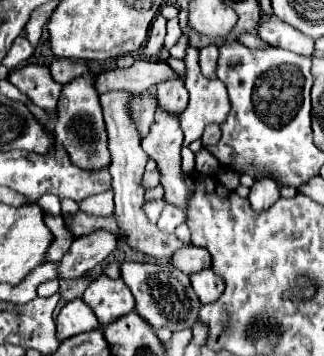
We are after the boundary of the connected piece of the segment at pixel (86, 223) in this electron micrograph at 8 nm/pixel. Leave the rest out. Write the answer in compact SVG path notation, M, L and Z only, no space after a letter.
M77 212L73 218L65 218L65 224L75 234L75 238L79 238L83 234L89 234L93 230L99 230L99 228L105 228L105 230L117 234L117 238L121 238L119 228L117 228L117 222L115 222L115 216L97 218L97 216L89 216L85 212Z

